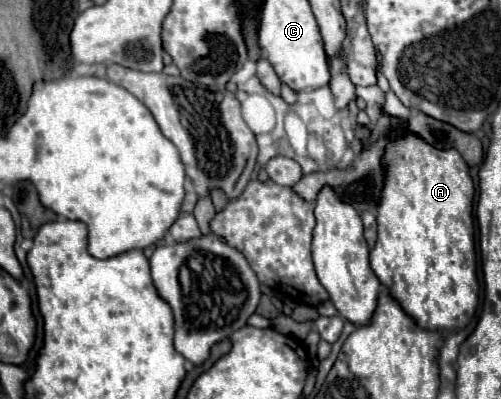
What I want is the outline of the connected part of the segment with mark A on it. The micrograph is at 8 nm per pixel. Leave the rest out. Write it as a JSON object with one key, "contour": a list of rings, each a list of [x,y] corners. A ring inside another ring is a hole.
{"contour":[[[397,135],[385,147],[385,187],[377,205],[377,243],[371,251],[371,269],[391,289],[395,301],[425,329],[461,329],[477,309],[477,275],[473,245],[475,187],[459,151],[435,149],[417,135]]]}

